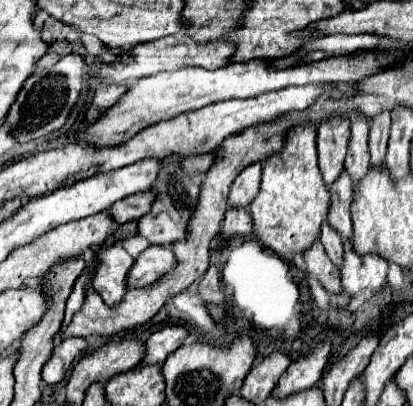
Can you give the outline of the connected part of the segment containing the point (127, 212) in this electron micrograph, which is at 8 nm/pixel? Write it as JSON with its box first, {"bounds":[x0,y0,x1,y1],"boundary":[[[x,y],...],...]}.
{"bounds":[109,192,153,224],"boundary":[[[137,192],[137,194],[125,196],[121,202],[115,202],[109,208],[109,216],[117,224],[127,224],[127,222],[139,220],[143,214],[147,214],[151,202],[153,202],[153,194],[151,192]]]}

